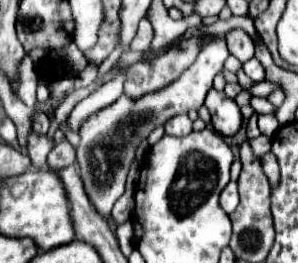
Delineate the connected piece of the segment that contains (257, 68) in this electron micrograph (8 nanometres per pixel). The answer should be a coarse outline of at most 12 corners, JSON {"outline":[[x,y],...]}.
{"outline":[[257,58],[243,64],[251,80],[263,82],[265,70]]}

